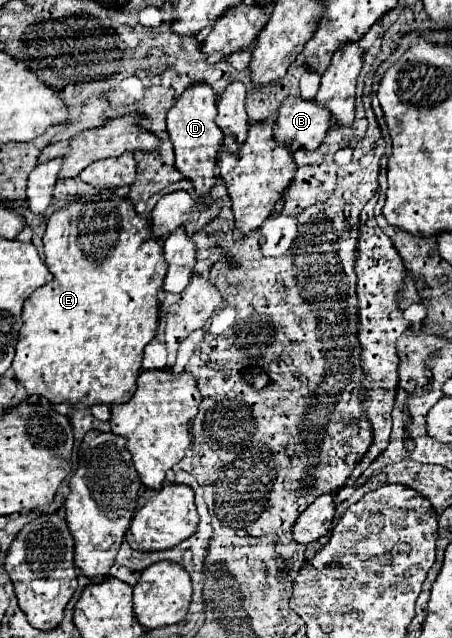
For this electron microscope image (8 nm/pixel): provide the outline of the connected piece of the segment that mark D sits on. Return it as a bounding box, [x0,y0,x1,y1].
[168,84,222,196]

